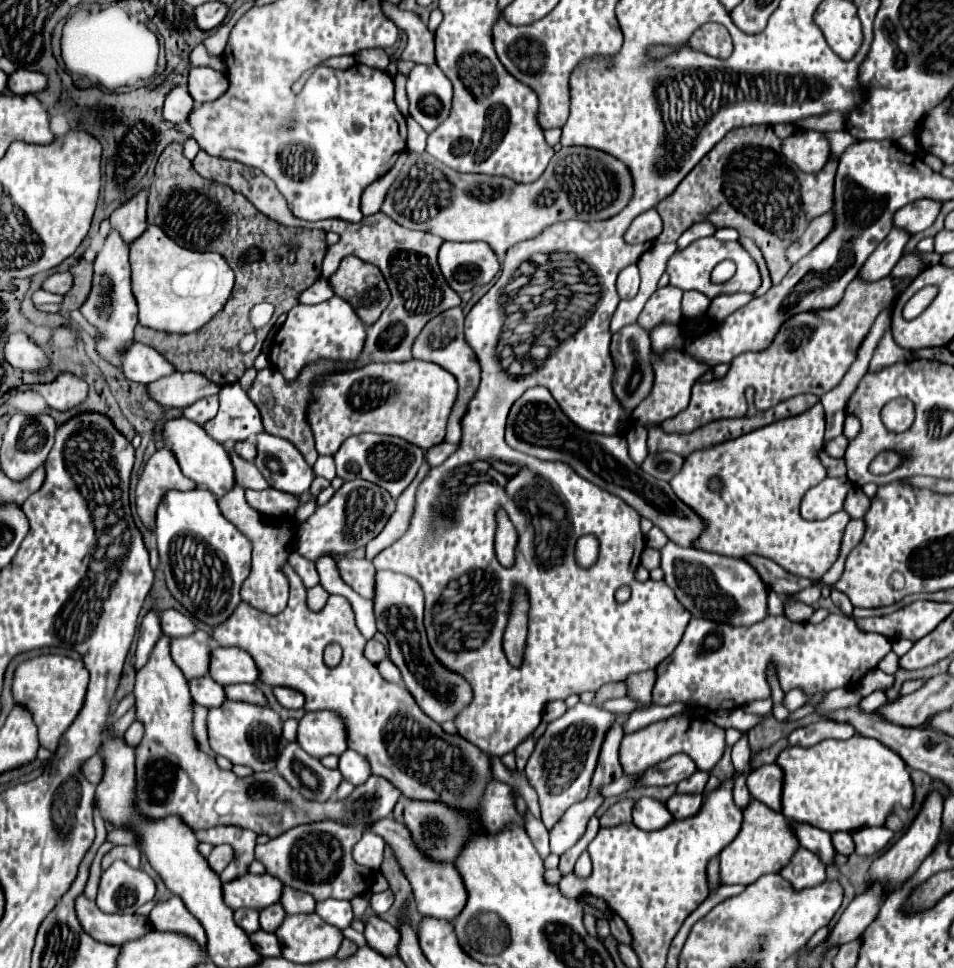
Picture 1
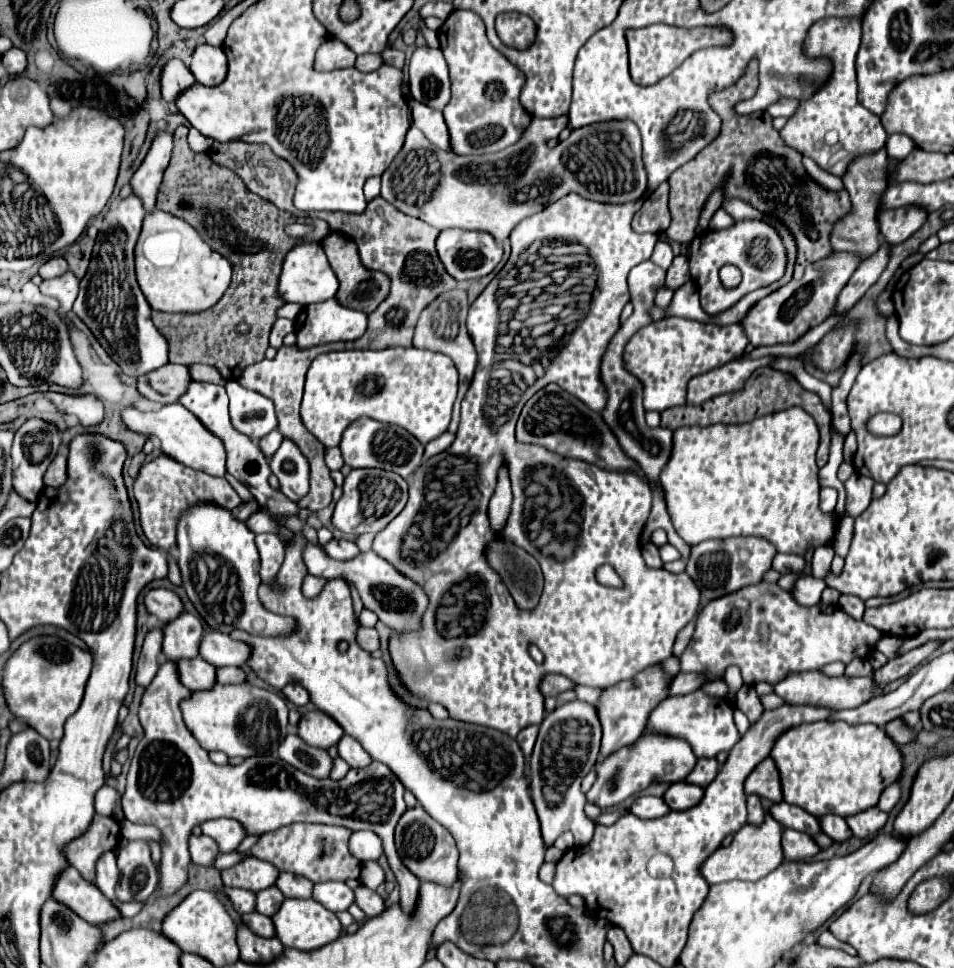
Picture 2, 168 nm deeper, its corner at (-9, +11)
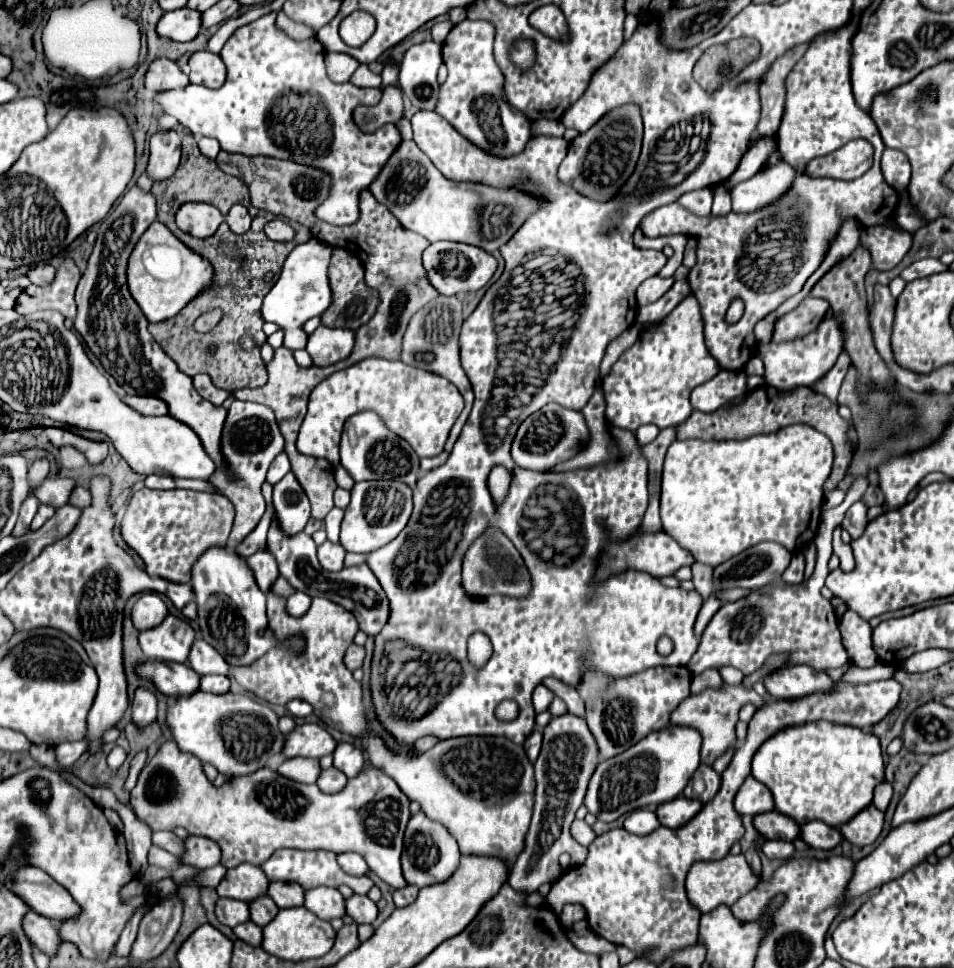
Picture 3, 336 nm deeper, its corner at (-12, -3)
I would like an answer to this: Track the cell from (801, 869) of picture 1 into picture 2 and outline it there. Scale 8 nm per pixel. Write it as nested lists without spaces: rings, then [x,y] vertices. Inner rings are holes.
[[[783,830],[781,836],[781,846],[783,846],[783,854],[787,860],[799,860],[799,858],[809,858],[813,854],[819,852],[819,846],[815,844],[815,840],[811,836],[807,836],[805,832],[797,832],[797,830]]]

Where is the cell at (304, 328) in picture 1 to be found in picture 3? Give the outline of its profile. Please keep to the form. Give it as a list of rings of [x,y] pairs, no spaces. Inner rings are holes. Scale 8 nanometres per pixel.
[[[318,326],[308,336],[306,352],[310,354],[316,366],[328,366],[328,364],[336,364],[348,358],[354,348],[354,340],[356,340],[354,330]]]

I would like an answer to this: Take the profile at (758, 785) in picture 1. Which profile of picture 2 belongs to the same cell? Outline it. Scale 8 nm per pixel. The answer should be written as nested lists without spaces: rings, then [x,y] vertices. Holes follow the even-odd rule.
[[[765,758],[753,768],[753,772],[745,780],[745,794],[757,794],[759,798],[767,798],[769,802],[783,800],[779,772],[773,760]]]

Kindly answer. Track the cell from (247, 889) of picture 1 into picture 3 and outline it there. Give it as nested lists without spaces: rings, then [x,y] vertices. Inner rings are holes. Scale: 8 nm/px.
[[[240,864],[236,868],[230,868],[224,880],[218,884],[218,894],[224,898],[244,900],[252,902],[268,892],[270,880],[262,872],[262,868],[252,864]]]

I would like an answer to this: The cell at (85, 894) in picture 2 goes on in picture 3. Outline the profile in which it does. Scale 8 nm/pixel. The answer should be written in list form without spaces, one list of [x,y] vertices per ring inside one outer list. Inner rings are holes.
[[[28,866],[28,870],[20,870],[20,874],[12,878],[12,890],[16,890],[34,912],[54,920],[56,924],[82,914],[82,908],[76,904],[72,894],[40,868]]]

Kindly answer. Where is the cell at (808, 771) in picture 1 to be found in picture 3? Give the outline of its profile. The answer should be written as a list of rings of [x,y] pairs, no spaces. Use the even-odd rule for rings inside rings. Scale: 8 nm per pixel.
[[[824,720],[792,726],[768,738],[766,744],[762,744],[760,750],[754,754],[752,776],[770,788],[776,810],[794,818],[800,826],[812,820],[822,820],[834,828],[840,828],[858,812],[868,808],[874,798],[874,788],[886,780],[880,740],[874,734]]]

